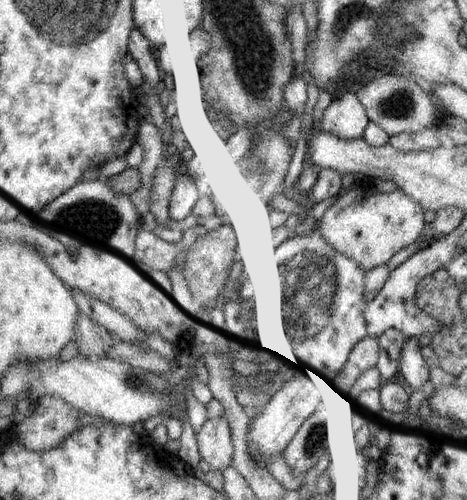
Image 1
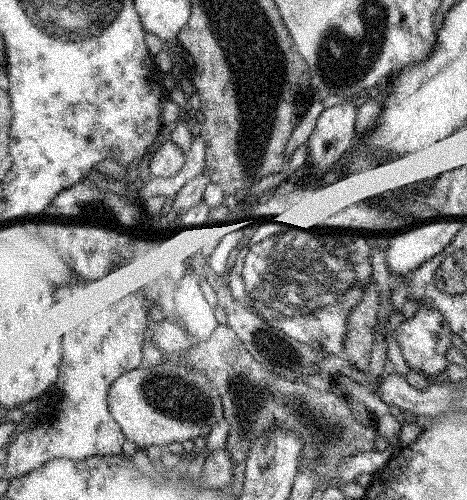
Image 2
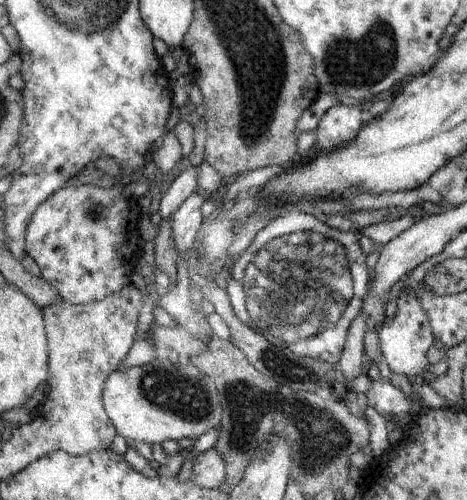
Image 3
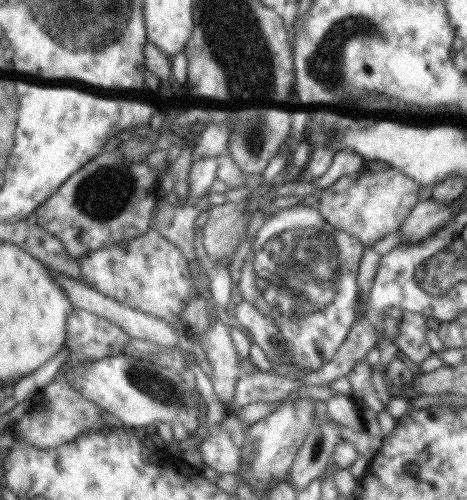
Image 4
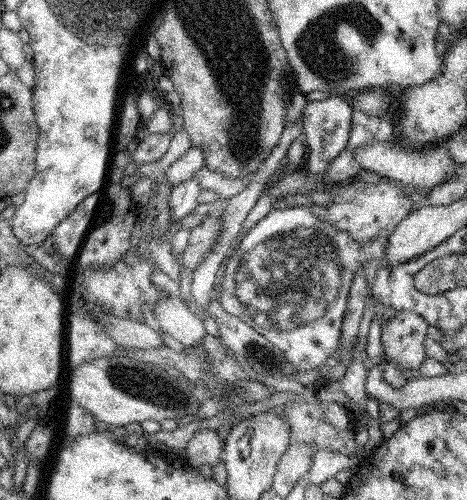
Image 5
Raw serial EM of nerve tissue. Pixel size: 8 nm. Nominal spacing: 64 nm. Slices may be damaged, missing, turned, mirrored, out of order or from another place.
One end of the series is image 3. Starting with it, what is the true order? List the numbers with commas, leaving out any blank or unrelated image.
3, 2, 5, 4, 1

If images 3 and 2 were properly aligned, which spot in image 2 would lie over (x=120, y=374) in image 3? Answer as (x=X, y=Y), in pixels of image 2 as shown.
(x=129, y=377)

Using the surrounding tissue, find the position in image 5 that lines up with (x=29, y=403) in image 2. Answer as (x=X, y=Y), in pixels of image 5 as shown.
(x=38, y=399)

